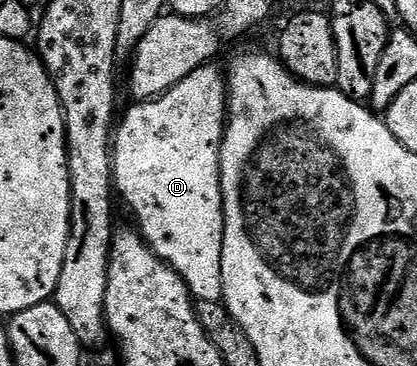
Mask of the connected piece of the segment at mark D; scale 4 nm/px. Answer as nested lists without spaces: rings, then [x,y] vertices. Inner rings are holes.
[[[208,65],[189,73],[185,81],[177,81],[173,89],[169,89],[158,99],[148,99],[143,102],[135,101],[130,104],[127,116],[120,118],[117,130],[113,135],[113,183],[123,194],[125,202],[131,206],[133,214],[139,218],[138,230],[153,250],[158,259],[169,264],[181,278],[187,282],[187,288],[199,303],[217,303],[222,300],[223,286],[221,285],[221,253],[223,252],[223,190],[221,189],[221,145],[223,133],[227,129],[227,80],[224,72],[218,71],[215,65]]]

